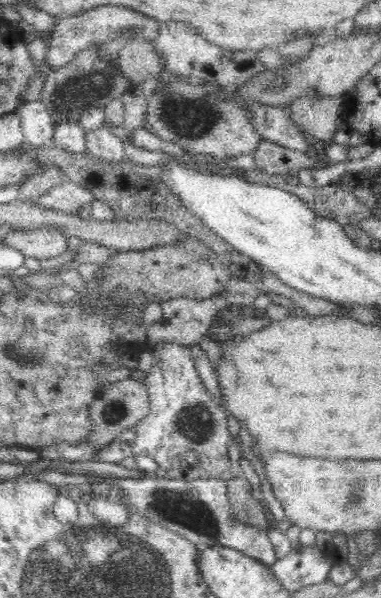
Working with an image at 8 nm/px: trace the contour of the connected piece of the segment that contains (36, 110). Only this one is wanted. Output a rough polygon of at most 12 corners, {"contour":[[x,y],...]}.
{"contour":[[41,100],[17,109],[27,145],[51,144],[55,124]]}

